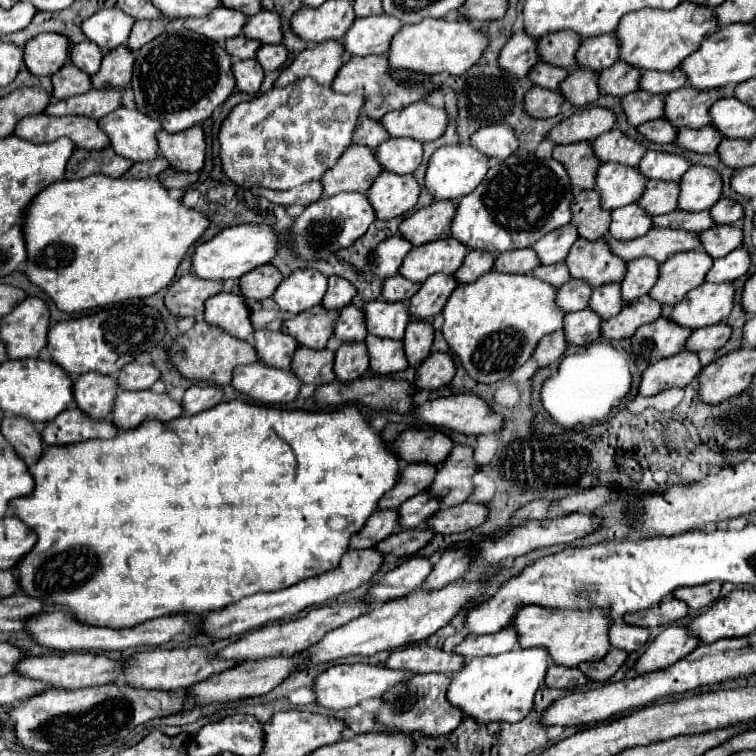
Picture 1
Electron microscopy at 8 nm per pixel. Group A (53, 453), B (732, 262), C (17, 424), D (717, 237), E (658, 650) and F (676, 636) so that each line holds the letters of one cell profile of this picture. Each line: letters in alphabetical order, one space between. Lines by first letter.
A
B
C
D
E F

